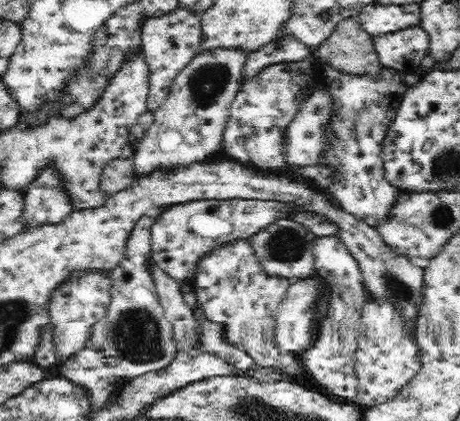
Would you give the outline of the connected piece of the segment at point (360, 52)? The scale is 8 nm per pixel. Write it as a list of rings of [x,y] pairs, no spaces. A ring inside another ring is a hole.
[[[360,16],[346,18],[334,28],[331,37],[319,50],[321,63],[330,64],[342,72],[354,74],[376,74],[382,68],[381,59],[375,47],[375,37],[372,36],[361,23]]]

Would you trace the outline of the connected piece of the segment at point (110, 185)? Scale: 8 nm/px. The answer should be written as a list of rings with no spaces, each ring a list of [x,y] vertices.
[[[116,159],[103,168],[99,189],[102,195],[108,196],[130,188],[135,179],[133,161]]]

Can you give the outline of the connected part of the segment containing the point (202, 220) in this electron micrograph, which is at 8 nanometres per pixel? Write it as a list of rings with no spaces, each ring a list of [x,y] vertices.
[[[246,199],[195,200],[175,203],[170,210],[155,217],[152,230],[153,262],[181,288],[194,290],[202,261],[228,244],[249,241],[254,234],[283,218],[290,212],[290,205],[278,201],[255,201]]]

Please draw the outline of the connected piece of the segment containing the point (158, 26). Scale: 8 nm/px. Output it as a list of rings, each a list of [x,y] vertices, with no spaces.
[[[180,7],[176,14],[145,20],[141,31],[143,32],[142,55],[151,70],[148,106],[153,112],[164,102],[174,78],[199,53],[198,44],[202,40],[201,18]]]

